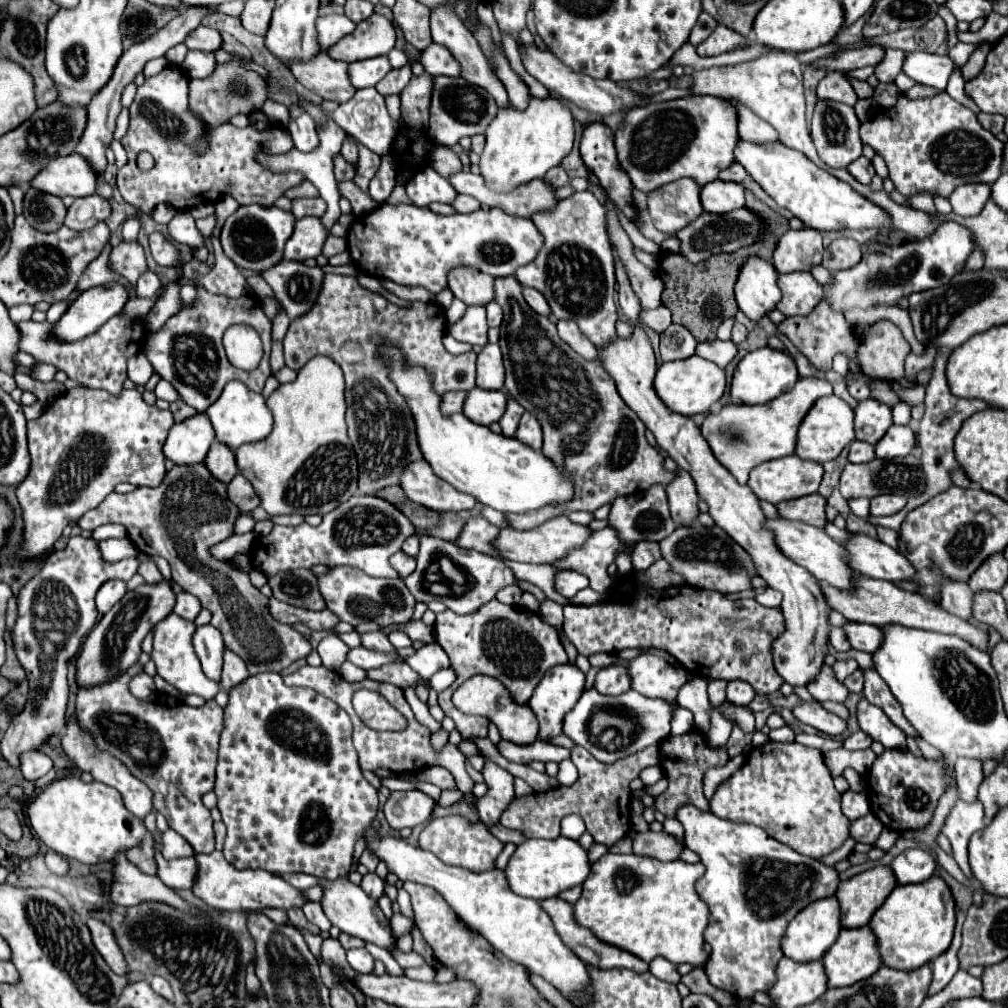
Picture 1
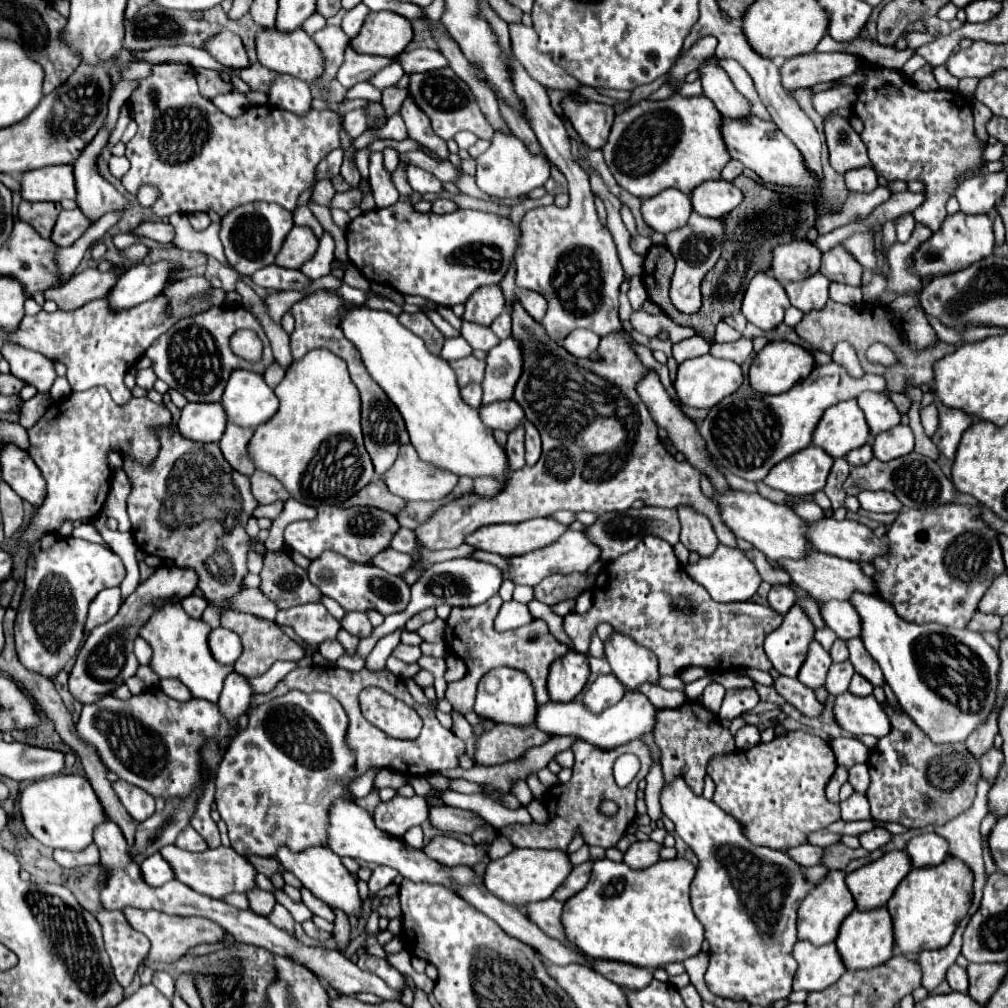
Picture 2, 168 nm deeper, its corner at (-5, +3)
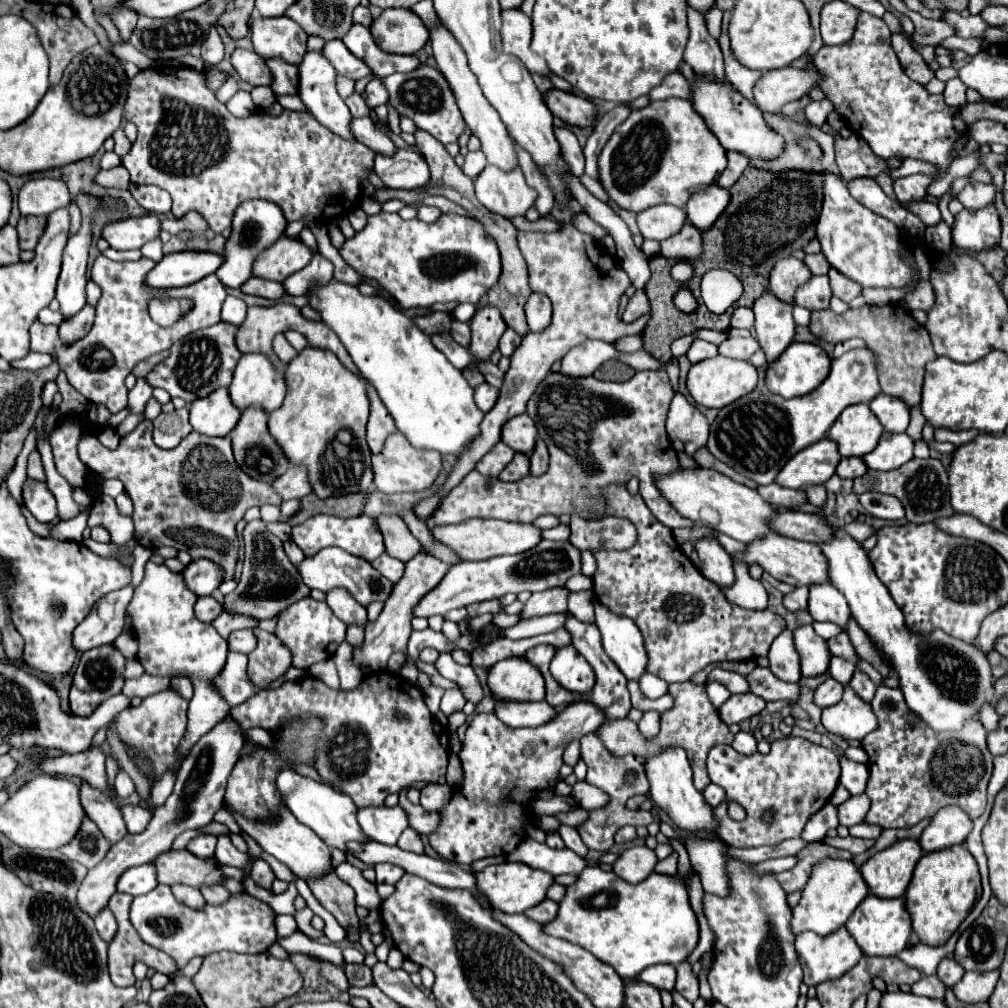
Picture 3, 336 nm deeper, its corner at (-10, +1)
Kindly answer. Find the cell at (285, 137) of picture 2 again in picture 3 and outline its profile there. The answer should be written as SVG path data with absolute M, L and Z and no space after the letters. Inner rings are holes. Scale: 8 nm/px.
M170 67L170 69L144 69L140 71L132 83L130 83L130 91L128 91L128 101L126 101L126 111L124 111L124 117L126 121L132 121L136 127L138 127L138 137L136 141L132 143L130 151L122 157L122 165L128 169L130 173L130 181L134 185L156 185L160 189L166 189L172 197L171 213L174 213L178 219L184 217L186 213L196 211L200 213L208 227L214 231L214 233L222 233L224 229L230 227L230 219L232 219L232 211L242 203L242 201L248 201L248 199L266 199L266 201L274 201L278 203L278 207L284 211L284 217L286 221L304 221L306 227L310 227L312 223L326 223L334 217L340 217L340 215L346 215L352 207L358 205L358 199L360 199L360 187L362 183L368 179L368 173L372 171L372 163L374 163L374 151L358 141L346 141L346 139L340 139L340 135L328 131L328 127L320 125L312 115L304 113L304 111L282 111L280 117L270 117L266 115L265 111L252 113L250 117L244 117L244 119L238 119L234 117L226 105L222 105L214 91L208 89L206 85L206 75L204 71L198 73L198 71L192 71L192 69L180 69L180 67Z

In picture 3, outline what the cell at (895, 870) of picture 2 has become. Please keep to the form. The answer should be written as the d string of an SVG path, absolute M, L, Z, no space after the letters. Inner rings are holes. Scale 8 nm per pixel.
M904 839L870 857L860 867L870 893L888 899L902 897L912 879L914 865L922 855L924 851L916 839Z

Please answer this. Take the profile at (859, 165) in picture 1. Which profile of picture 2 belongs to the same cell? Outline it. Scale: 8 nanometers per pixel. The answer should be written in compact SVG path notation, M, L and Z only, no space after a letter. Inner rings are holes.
M873 167L851 169L845 173L845 183L849 191L873 191L877 187L877 175Z

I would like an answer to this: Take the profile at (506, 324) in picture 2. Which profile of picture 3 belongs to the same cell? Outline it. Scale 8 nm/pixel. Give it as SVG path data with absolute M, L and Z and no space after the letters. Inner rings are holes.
M506 329L506 333L504 333L502 339L500 339L500 353L502 353L504 357L510 357L512 351L514 351L518 345L520 345L520 335L518 335L516 331L512 331L512 329Z

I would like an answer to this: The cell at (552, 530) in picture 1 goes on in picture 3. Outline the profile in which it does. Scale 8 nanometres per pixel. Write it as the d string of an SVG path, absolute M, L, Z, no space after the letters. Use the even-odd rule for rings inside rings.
M468 519L456 525L432 527L430 533L436 541L450 547L462 561L482 561L482 559L492 559L498 555L516 555L516 553L500 553L500 551L522 551L524 553L542 541L540 529L534 525L508 523L508 521L496 521L496 519Z

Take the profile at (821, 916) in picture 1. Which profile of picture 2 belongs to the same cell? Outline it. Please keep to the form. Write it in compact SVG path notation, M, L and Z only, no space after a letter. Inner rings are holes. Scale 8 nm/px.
M829 871L829 875L813 889L799 905L797 937L801 941L811 941L813 945L827 945L837 939L843 919L855 909L855 901L845 885L845 871Z

